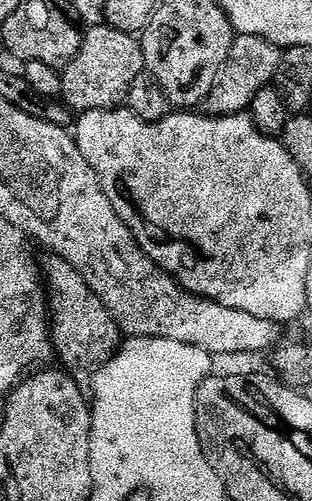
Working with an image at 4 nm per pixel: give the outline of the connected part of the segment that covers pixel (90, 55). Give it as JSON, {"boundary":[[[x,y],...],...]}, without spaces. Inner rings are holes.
{"boundary":[[[103,22],[97,24],[97,28],[84,32],[84,41],[78,54],[63,69],[60,77],[63,103],[76,114],[94,110],[107,112],[121,107],[128,99],[134,78],[146,71],[144,51],[133,33],[114,30]]]}

